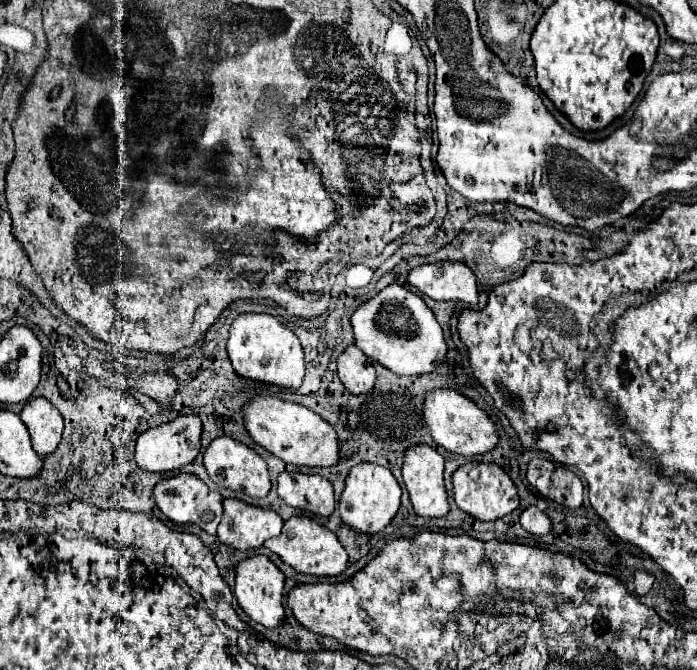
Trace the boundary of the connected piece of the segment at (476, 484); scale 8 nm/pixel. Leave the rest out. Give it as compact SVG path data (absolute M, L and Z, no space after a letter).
M480 461L466 463L456 469L456 473L454 473L454 501L464 513L468 513L480 521L496 521L496 519L512 513L520 505L516 485L508 477L508 473L496 463L480 463Z

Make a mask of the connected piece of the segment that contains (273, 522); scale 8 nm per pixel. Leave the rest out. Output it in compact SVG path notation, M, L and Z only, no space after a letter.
M224 499L224 517L218 525L218 541L240 551L262 547L266 539L282 531L282 519L272 509L248 505L240 499Z

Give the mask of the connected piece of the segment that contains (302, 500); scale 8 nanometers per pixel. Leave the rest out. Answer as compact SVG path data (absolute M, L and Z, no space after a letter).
M280 473L276 491L290 507L304 509L320 517L328 517L336 507L332 483L320 475Z

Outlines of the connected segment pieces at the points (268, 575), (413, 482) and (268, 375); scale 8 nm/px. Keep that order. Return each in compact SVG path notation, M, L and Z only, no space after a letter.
M254 555L250 559L240 561L236 567L236 587L234 587L234 595L238 599L238 605L256 623L260 623L268 629L276 629L278 625L286 623L284 579L286 579L284 573L266 555Z
M416 445L406 451L402 477L412 507L420 517L444 517L450 511L444 485L444 457L428 447Z
M244 313L234 319L230 325L230 339L228 339L228 357L234 367L234 373L262 381L278 387L296 389L302 385L304 379L304 353L298 337L276 321L272 315L266 313Z

